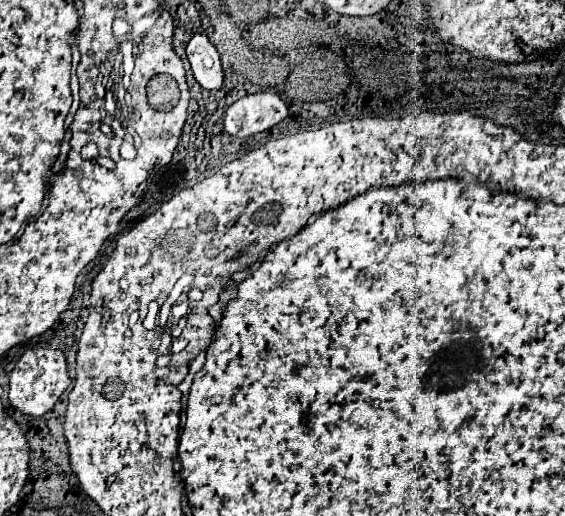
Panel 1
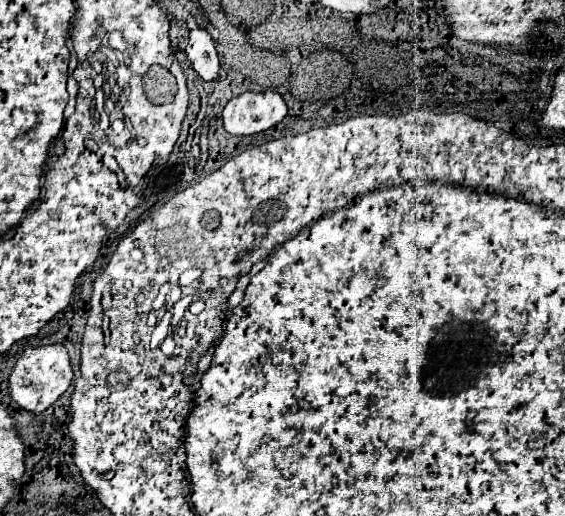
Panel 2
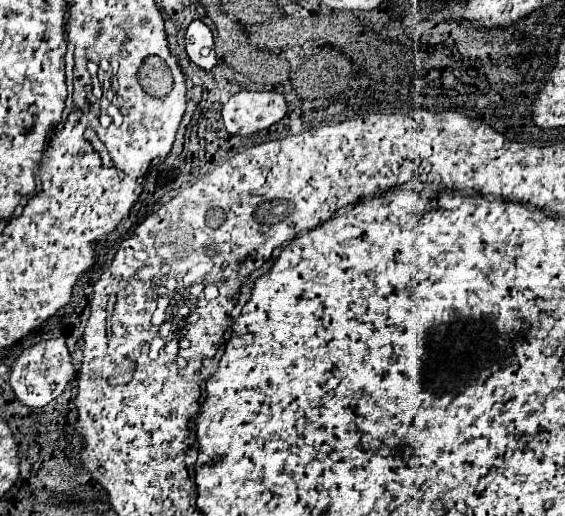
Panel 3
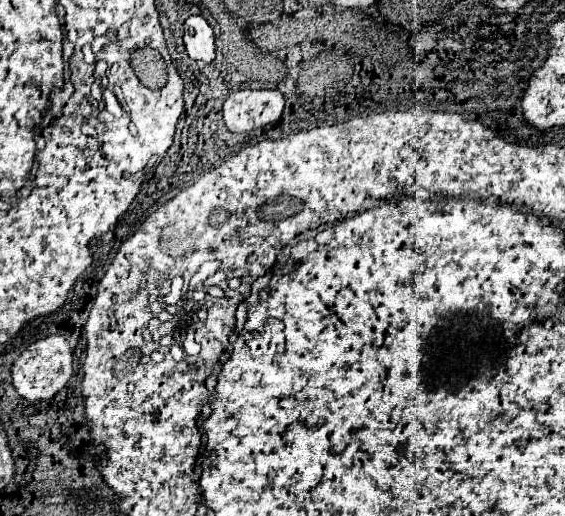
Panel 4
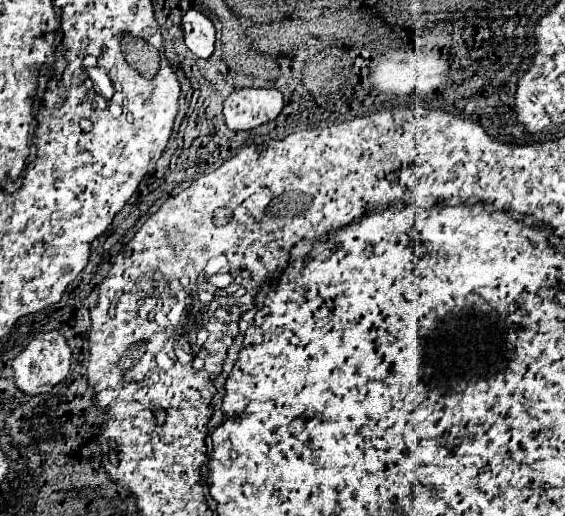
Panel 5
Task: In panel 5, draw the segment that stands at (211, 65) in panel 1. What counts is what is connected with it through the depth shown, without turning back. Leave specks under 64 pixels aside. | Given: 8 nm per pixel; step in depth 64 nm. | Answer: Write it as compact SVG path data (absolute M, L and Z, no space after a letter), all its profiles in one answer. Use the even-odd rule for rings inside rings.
M188 10L182 18L182 32L188 50L196 58L210 58L214 52L214 24L198 10Z

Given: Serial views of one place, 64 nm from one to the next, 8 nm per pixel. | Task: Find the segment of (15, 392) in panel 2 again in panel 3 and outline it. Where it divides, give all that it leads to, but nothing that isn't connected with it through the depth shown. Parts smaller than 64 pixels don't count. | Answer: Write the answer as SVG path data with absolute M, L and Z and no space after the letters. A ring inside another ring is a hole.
M56 338L56 340L46 340L36 346L30 346L20 354L10 374L10 386L22 404L36 410L36 408L44 408L48 402L58 398L72 376L74 376L74 366L72 366L72 358L68 354L66 342L64 338Z

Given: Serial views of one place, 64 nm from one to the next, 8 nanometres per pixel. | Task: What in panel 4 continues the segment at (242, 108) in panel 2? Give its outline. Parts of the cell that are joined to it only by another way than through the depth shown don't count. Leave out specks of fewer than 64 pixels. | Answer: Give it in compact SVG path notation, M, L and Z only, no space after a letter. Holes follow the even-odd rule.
M238 90L224 102L222 114L230 132L252 132L274 124L284 110L284 96L278 90Z

